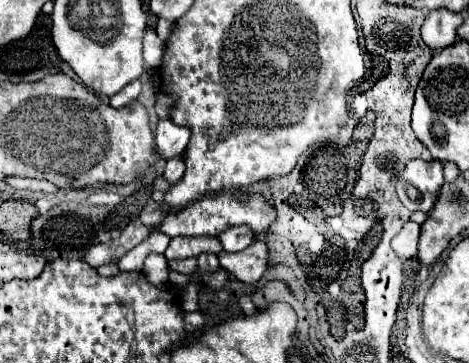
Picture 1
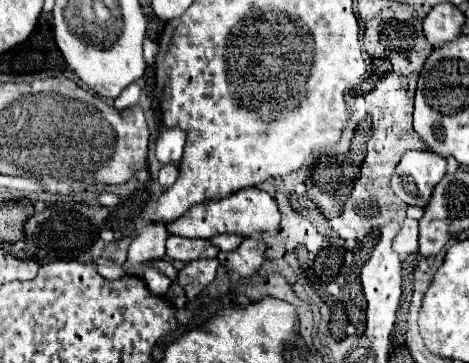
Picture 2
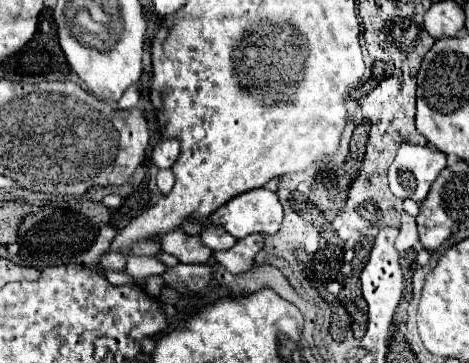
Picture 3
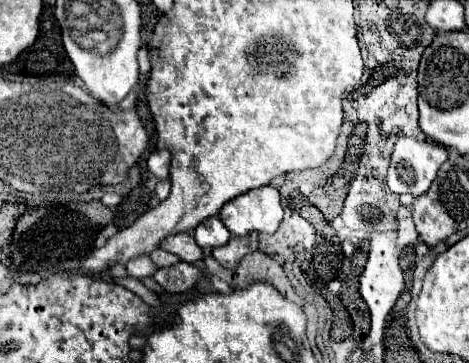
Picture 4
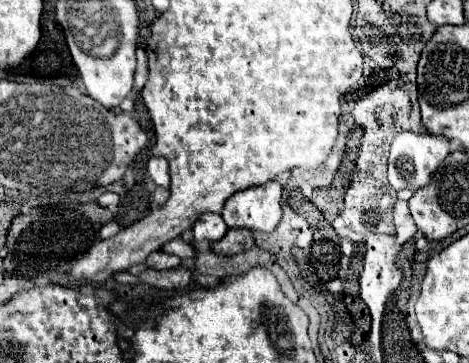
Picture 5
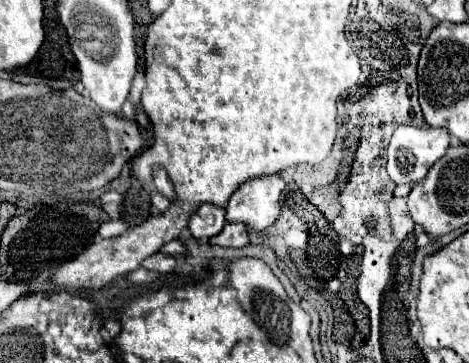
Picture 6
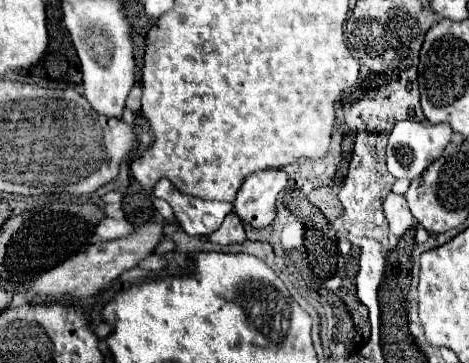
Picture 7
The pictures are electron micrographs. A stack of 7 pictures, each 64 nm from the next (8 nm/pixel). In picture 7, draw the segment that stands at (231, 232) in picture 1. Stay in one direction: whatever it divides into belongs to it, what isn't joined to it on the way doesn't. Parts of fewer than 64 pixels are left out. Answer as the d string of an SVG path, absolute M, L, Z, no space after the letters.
M166 178L156 184L154 194L172 206L178 224L190 236L212 234L216 228L220 228L224 216L232 212L232 202L204 202L200 198L186 196Z

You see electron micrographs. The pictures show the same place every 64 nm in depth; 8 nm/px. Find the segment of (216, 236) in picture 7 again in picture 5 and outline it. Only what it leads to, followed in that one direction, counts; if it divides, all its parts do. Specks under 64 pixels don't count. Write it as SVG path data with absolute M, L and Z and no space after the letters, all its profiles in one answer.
M230 228L226 230L226 236L218 242L212 242L210 248L216 252L224 252L224 254L236 254L244 250L244 242L246 242L246 250L254 246L252 234L250 230L242 230L242 228Z

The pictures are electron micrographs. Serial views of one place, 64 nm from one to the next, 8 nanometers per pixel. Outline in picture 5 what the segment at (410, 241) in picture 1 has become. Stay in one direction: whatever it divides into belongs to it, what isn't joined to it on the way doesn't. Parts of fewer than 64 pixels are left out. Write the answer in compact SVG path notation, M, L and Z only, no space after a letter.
M398 200L394 204L394 224L396 224L396 242L398 244L404 244L406 240L410 240L416 234L416 224L404 200Z

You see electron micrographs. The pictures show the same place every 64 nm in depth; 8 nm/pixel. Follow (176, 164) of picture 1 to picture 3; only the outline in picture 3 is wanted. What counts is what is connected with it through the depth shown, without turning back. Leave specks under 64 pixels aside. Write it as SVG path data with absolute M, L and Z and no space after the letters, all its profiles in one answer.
M160 170L158 172L158 188L162 192L162 196L166 196L174 186L174 174L170 170Z

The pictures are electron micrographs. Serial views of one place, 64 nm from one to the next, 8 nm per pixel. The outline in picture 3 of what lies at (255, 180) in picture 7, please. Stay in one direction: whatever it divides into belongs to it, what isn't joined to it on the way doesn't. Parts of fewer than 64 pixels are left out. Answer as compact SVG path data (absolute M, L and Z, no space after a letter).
M256 188L228 200L210 216L210 222L222 226L234 238L244 238L254 232L276 234L282 218L284 210L278 194L266 188Z

